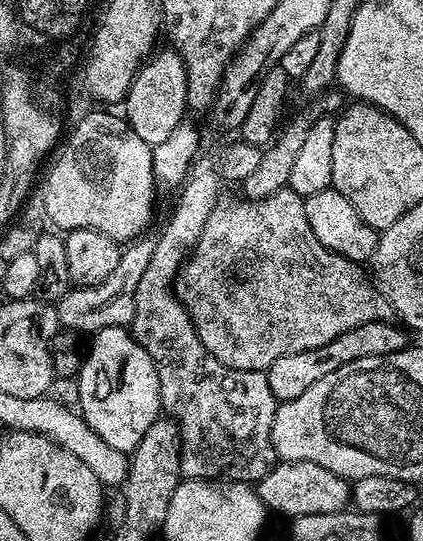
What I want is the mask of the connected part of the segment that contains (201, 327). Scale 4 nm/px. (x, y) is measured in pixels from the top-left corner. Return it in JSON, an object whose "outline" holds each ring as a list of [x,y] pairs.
{"outline":[[[290,188],[279,190],[265,199],[240,201],[235,207],[225,207],[226,205],[224,205],[222,208],[216,208],[209,216],[209,220],[205,220],[205,228],[201,232],[198,242],[195,243],[195,249],[189,255],[185,273],[181,278],[181,301],[187,307],[187,315],[191,317],[191,323],[197,332],[199,343],[207,349],[208,354],[215,361],[231,370],[261,370],[265,372],[281,356],[293,356],[297,352],[305,352],[318,346],[324,346],[332,342],[341,332],[349,332],[361,324],[386,322],[392,317],[393,311],[389,300],[385,300],[385,296],[375,287],[368,271],[360,263],[351,262],[331,250],[326,250],[317,240],[317,236],[313,236],[309,222],[305,220],[303,199],[293,193]]]}

